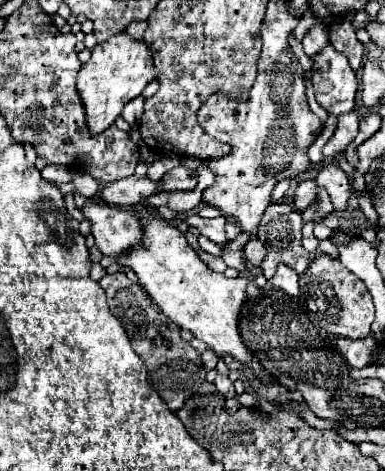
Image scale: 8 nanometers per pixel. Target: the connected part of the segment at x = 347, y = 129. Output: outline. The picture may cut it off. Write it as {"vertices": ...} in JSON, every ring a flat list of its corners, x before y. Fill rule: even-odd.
{"vertices":[[350,111,350,115,340,115,338,117,338,129,336,129,336,133,332,135,332,139,322,149,324,157,332,157,334,153,344,151,346,145,350,141,354,141,356,133,358,133,358,117,356,117,356,113]]}

